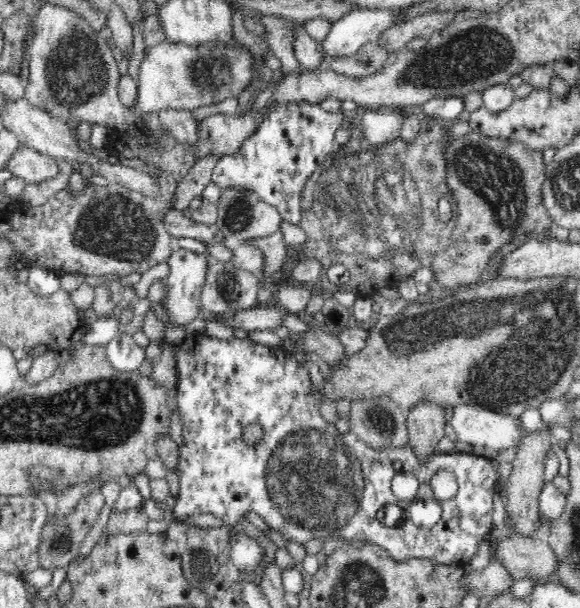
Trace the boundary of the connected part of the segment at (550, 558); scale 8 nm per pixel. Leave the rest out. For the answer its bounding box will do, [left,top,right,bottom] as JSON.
[492,534,559,580]

